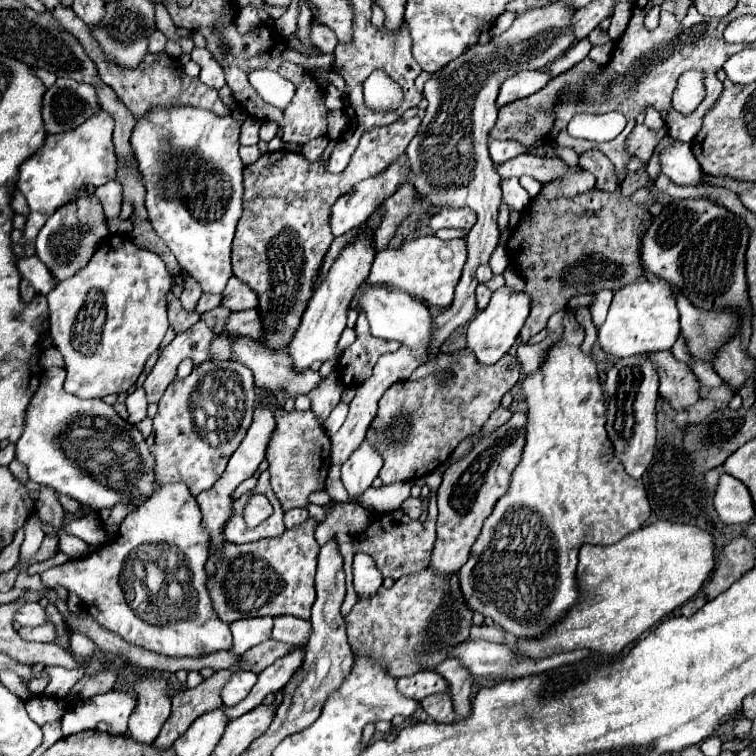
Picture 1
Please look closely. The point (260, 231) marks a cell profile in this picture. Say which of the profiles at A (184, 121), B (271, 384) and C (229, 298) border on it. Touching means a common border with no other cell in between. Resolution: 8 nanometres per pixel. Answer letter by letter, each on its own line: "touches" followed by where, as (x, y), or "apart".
A: touches (238, 221)
B: touches (271, 347)
C: touches (250, 287)

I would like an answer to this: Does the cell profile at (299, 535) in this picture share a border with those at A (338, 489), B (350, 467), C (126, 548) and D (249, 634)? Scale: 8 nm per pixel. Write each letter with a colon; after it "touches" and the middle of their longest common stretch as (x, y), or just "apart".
A: apart
B: apart
C: touches (212, 604)
D: touches (250, 617)

